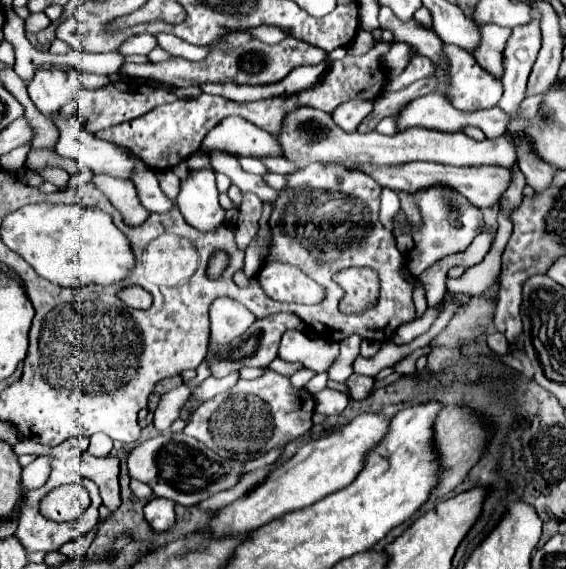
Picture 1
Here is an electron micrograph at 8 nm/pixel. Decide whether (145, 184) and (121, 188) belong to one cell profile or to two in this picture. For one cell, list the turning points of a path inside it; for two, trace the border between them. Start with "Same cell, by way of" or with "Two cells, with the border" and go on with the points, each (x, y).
Two cells, with the border (130, 179), (134, 183), (134, 186), (136, 187), (140, 204), (142, 204), (142, 206), (145, 206), (148, 209), (149, 214)

